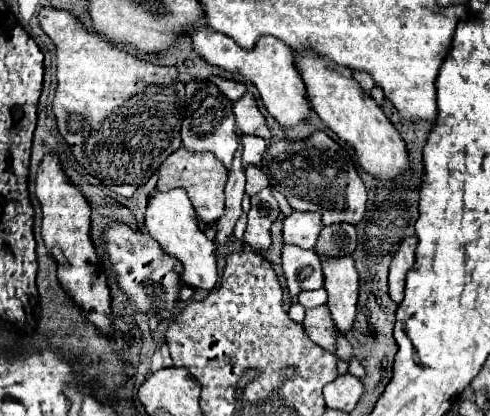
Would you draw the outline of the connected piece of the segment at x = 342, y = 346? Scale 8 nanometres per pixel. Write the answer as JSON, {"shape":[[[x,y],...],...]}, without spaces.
{"shape":[[[337,334],[337,350],[335,350],[335,354],[337,354],[339,358],[343,358],[343,360],[353,358],[353,348],[351,348],[351,344],[347,342],[347,338],[341,336],[341,334]]]}

